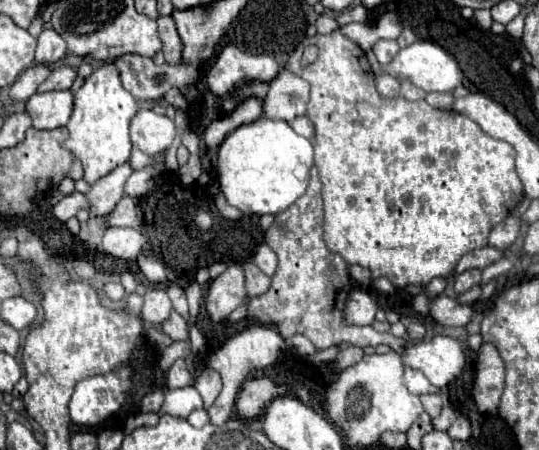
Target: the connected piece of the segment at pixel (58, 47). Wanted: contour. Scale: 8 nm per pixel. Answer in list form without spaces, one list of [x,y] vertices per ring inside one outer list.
[[[43,29],[43,33],[37,39],[37,51],[35,51],[35,61],[43,65],[53,65],[61,61],[67,55],[65,41],[59,33],[53,29]]]

